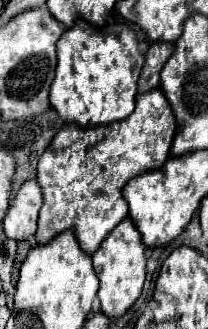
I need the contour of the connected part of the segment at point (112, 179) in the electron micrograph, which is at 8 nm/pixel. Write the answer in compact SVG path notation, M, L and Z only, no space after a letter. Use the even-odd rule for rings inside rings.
M160 89L136 95L136 109L124 121L90 129L64 125L38 161L36 181L42 187L44 205L40 209L36 241L44 245L58 233L70 229L82 251L92 255L106 235L128 217L128 203L122 197L122 187L132 177L154 171L166 163L174 133L176 119Z

